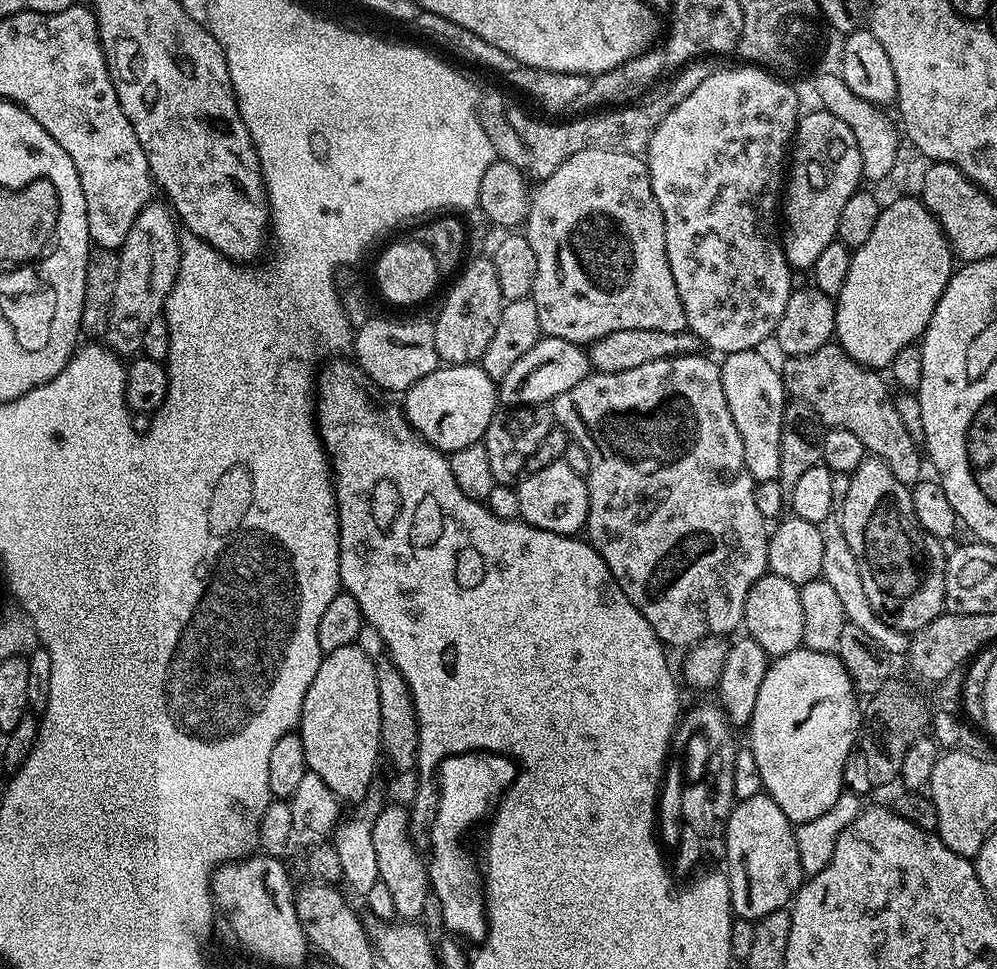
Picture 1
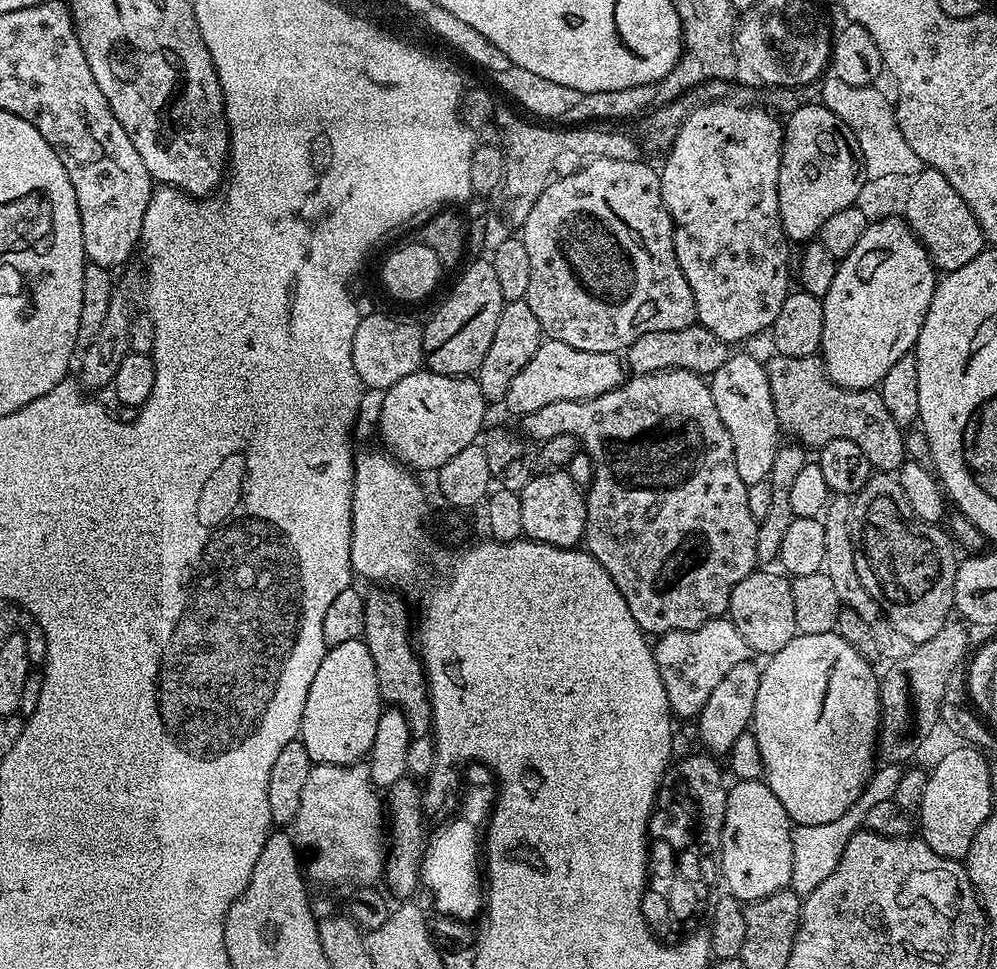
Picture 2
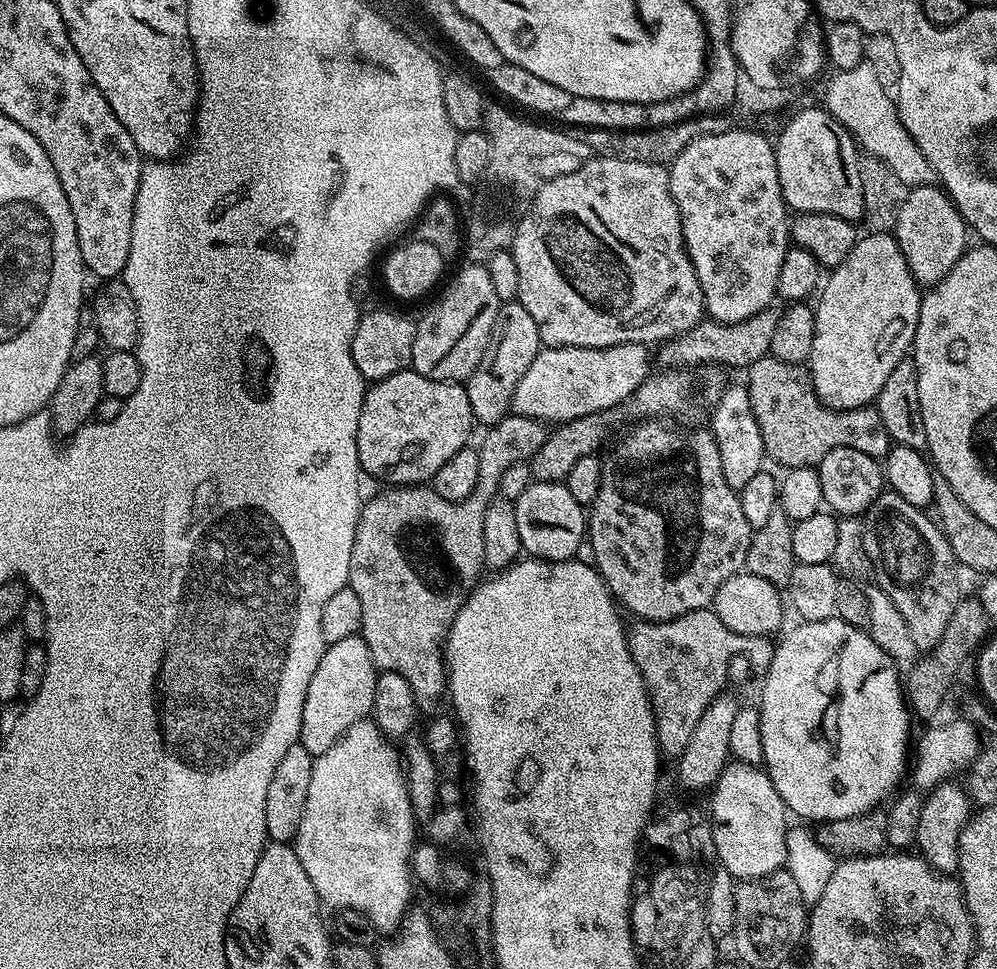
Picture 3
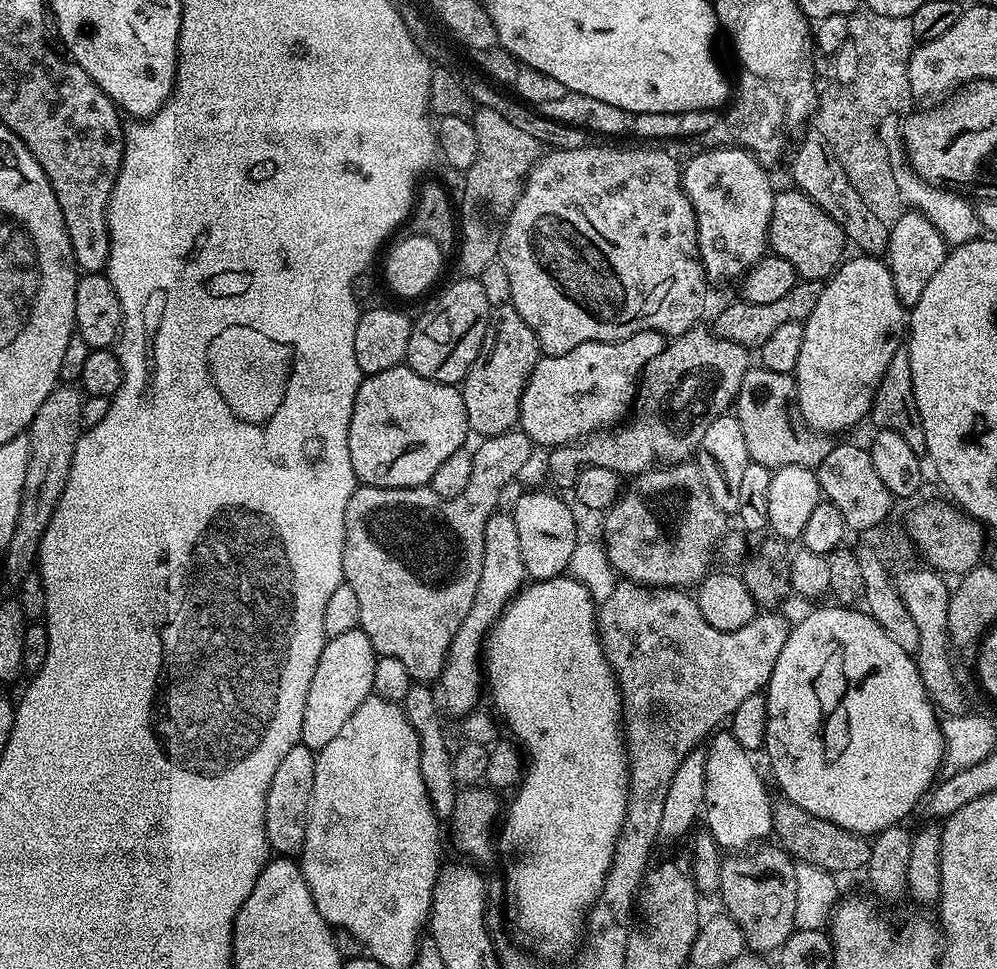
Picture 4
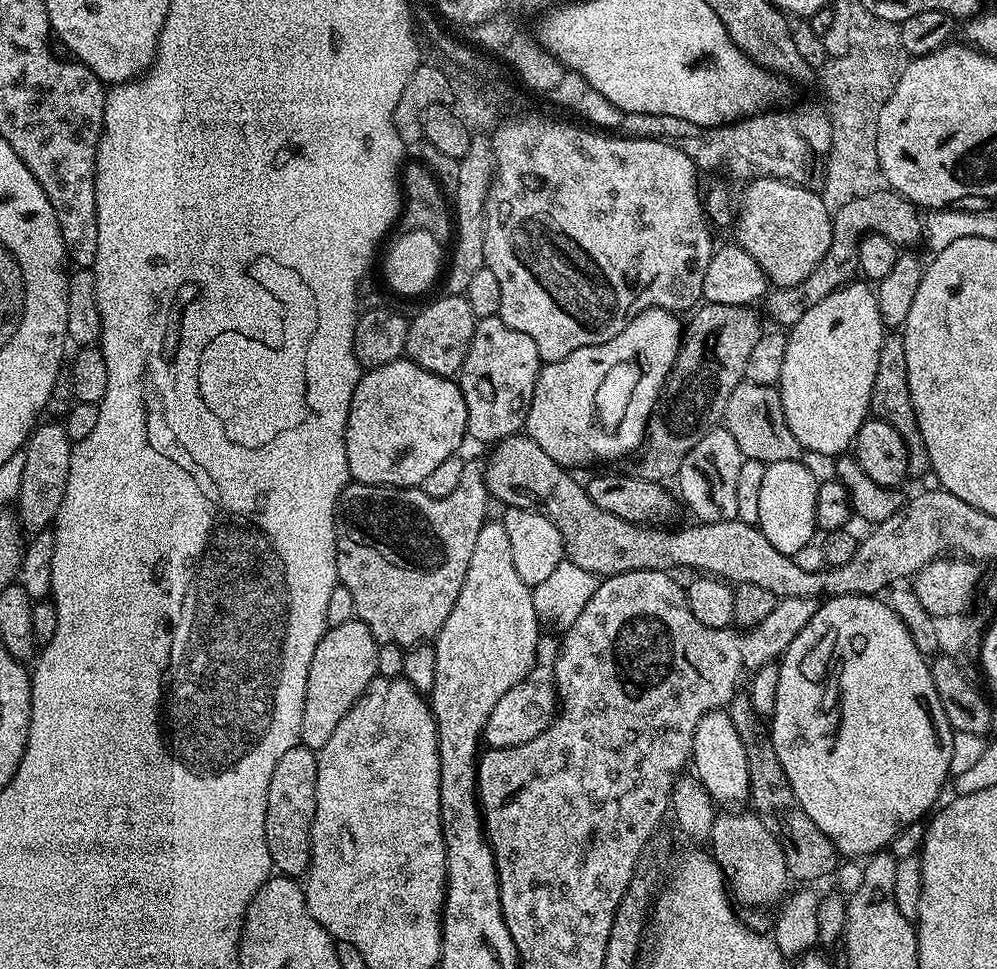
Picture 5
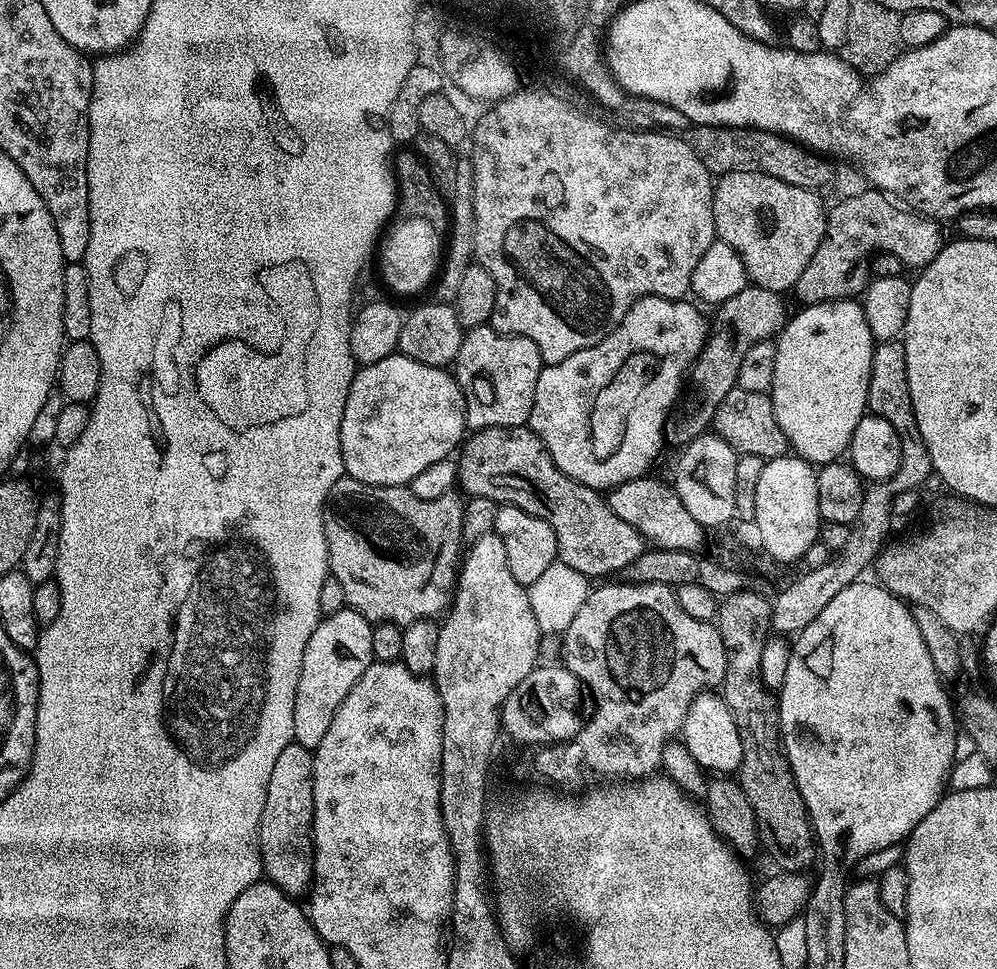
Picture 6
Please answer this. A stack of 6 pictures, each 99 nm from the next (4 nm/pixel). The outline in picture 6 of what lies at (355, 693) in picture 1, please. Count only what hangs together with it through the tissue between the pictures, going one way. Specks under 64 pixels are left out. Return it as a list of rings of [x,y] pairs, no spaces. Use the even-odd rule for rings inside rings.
[[[349,607],[323,617],[320,624],[310,634],[310,642],[306,642],[306,654],[302,654],[302,674],[298,674],[298,694],[294,694],[294,734],[295,743],[315,750],[318,742],[326,735],[330,722],[334,722],[334,714],[338,714],[338,706],[342,706],[342,698],[354,690],[354,682],[366,674],[366,670],[374,663],[371,650],[373,625],[360,612]]]

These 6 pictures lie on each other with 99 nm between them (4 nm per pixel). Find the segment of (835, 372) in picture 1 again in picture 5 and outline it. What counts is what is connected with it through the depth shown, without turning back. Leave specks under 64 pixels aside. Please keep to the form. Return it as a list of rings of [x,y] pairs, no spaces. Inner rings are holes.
[[[741,380],[726,402],[722,424],[730,434],[734,434],[734,442],[738,442],[738,450],[745,460],[757,460],[767,466],[774,462],[801,459],[798,438],[794,438],[794,434],[790,434],[790,426],[786,426],[779,387]]]

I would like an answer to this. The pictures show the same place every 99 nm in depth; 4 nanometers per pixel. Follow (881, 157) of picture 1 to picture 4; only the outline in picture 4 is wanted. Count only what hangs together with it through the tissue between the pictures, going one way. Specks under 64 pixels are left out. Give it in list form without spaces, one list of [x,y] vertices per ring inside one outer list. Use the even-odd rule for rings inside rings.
[[[889,123],[884,128],[884,137],[887,137],[888,144],[891,145],[892,162],[895,164],[896,176],[902,189],[902,200],[909,209],[920,212],[926,218],[930,218],[930,222],[934,222],[934,226],[942,234],[945,244],[955,246],[965,244],[971,240],[977,239],[981,235],[980,219],[976,213],[976,204],[973,201],[963,200],[959,196],[959,191],[953,190],[948,186],[937,186],[929,184],[919,176],[912,165],[905,162],[906,153],[902,147],[902,128]]]

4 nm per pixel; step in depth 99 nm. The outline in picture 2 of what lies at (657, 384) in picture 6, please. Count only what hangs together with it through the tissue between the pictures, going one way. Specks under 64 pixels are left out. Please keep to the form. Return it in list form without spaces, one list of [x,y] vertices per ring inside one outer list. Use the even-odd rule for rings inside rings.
[[[545,339],[534,358],[530,358],[514,377],[514,382],[510,382],[510,390],[504,395],[502,404],[516,418],[523,418],[528,412],[546,406],[546,402],[592,400],[598,394],[606,394],[606,390],[614,390],[625,379],[626,368],[617,353],[574,350],[574,346],[566,346],[566,342]]]

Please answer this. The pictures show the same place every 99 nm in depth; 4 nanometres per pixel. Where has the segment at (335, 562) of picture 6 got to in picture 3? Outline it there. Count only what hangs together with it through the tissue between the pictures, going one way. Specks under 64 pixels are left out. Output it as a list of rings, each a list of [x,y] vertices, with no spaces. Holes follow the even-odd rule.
[[[509,414],[501,418],[497,424],[491,425],[487,429],[488,432],[484,436],[484,441],[478,444],[480,453],[480,469],[478,470],[478,486],[474,486],[474,490],[470,490],[470,494],[461,500],[447,500],[438,495],[430,486],[392,486],[388,492],[380,492],[373,500],[365,499],[360,509],[360,517],[358,518],[358,526],[354,534],[354,550],[350,554],[350,574],[348,575],[347,587],[354,590],[354,594],[358,594],[358,599],[362,601],[362,626],[360,627],[360,635],[364,637],[366,646],[372,655],[372,662],[376,665],[380,672],[393,672],[400,674],[406,678],[413,691],[416,699],[417,709],[421,713],[435,713],[436,707],[443,701],[446,696],[448,687],[448,673],[444,670],[444,638],[448,634],[448,627],[454,622],[454,618],[458,614],[458,610],[468,601],[468,595],[472,593],[473,588],[480,583],[482,573],[485,571],[484,547],[482,546],[482,522],[486,519],[486,510],[490,506],[490,502],[496,499],[502,476],[511,467],[519,465],[521,462],[527,461],[536,453],[536,446],[546,439],[549,429],[546,427],[545,421],[535,420],[534,418],[526,418]]]

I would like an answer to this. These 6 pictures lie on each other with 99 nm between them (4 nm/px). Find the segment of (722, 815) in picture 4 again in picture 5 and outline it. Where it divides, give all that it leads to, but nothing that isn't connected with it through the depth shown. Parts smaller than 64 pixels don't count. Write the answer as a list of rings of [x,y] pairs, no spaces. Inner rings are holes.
[[[727,711],[707,712],[699,722],[692,740],[691,763],[696,764],[694,775],[715,803],[720,806],[740,806],[749,799],[752,779],[746,762],[744,739],[738,734],[731,715]]]

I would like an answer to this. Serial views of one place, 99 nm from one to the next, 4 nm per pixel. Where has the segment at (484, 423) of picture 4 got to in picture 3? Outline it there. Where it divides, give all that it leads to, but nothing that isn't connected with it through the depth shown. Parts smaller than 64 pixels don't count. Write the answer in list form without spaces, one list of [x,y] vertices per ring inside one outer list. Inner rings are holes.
[[[519,299],[503,301],[500,305],[500,316],[492,331],[491,347],[482,354],[482,362],[478,362],[466,381],[470,410],[477,425],[491,426],[509,415],[514,386],[522,382],[522,374],[530,370],[530,362],[538,358],[541,350],[538,322],[534,322],[533,316],[526,311],[526,306],[522,306]]]

